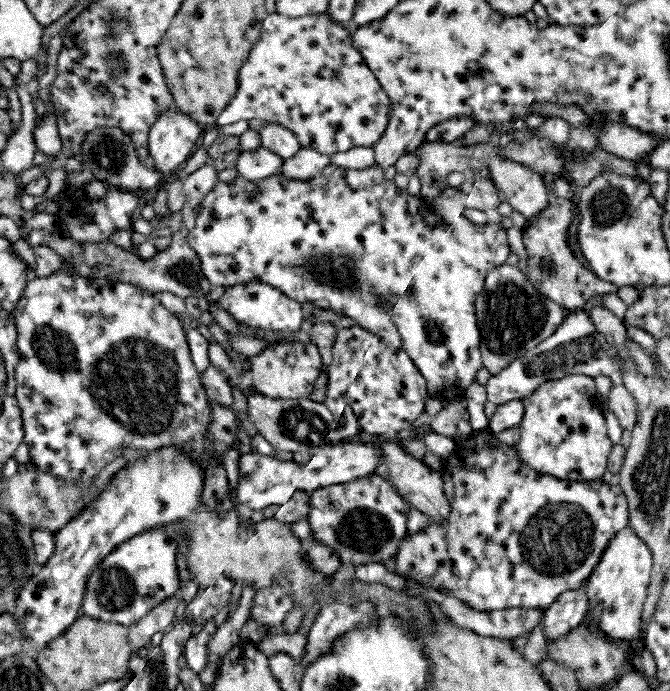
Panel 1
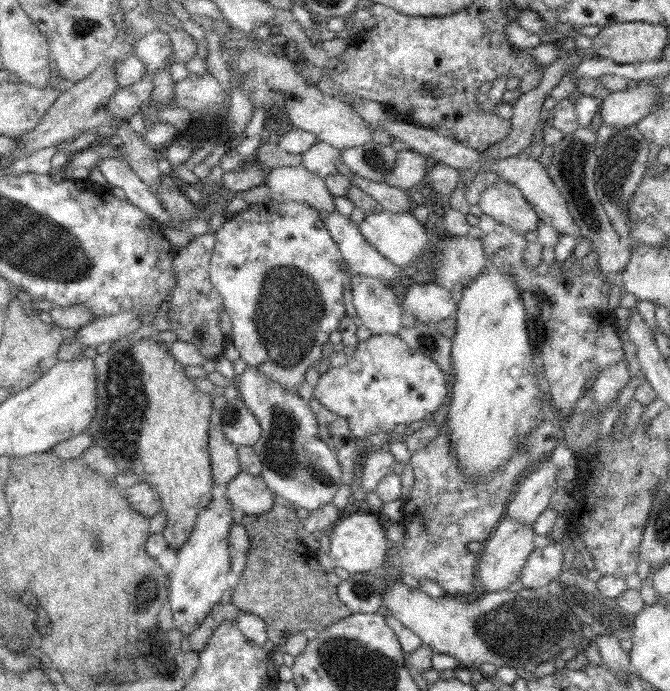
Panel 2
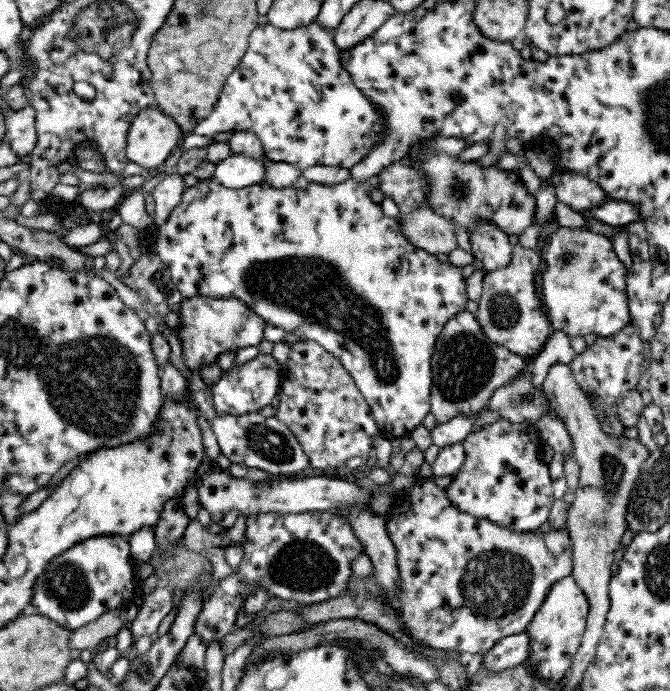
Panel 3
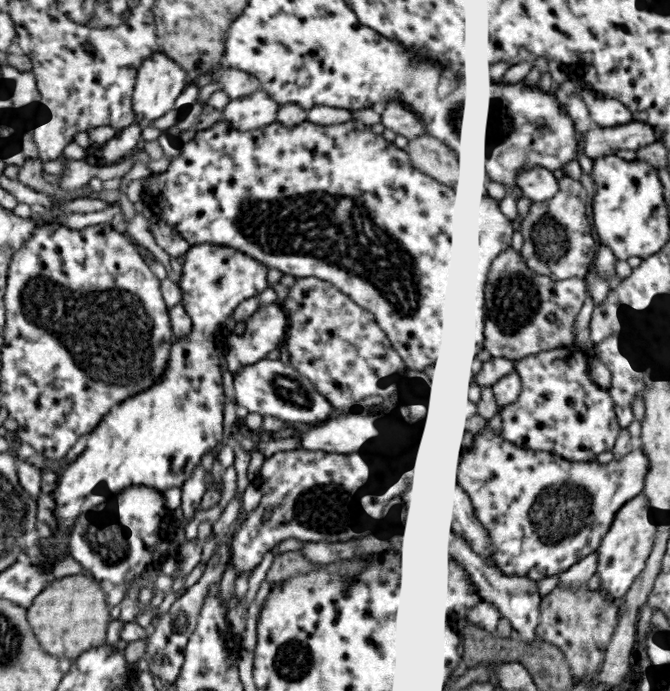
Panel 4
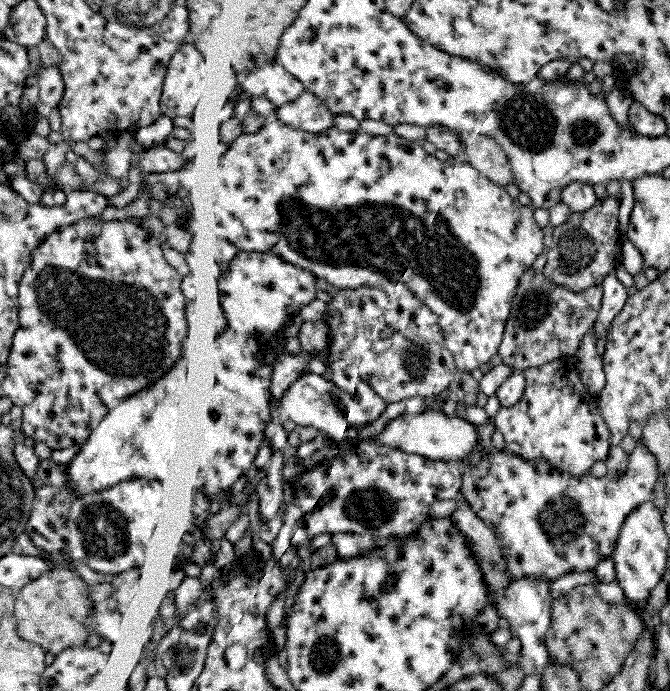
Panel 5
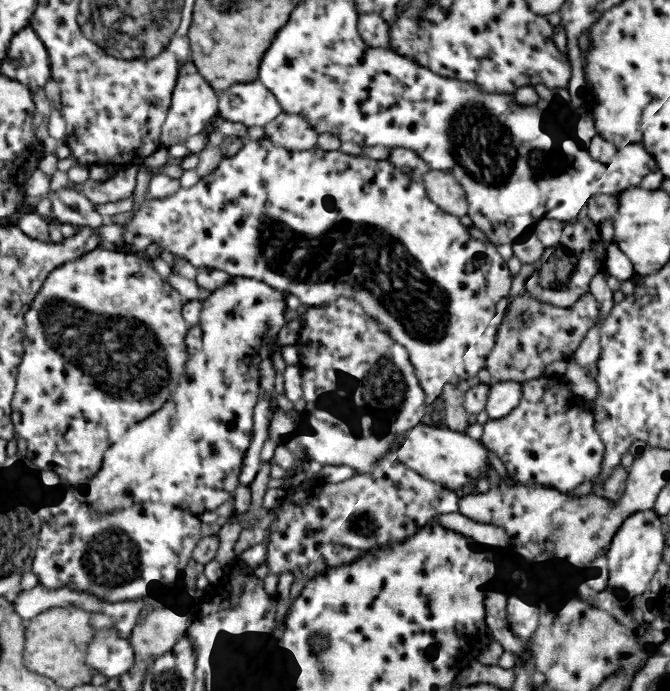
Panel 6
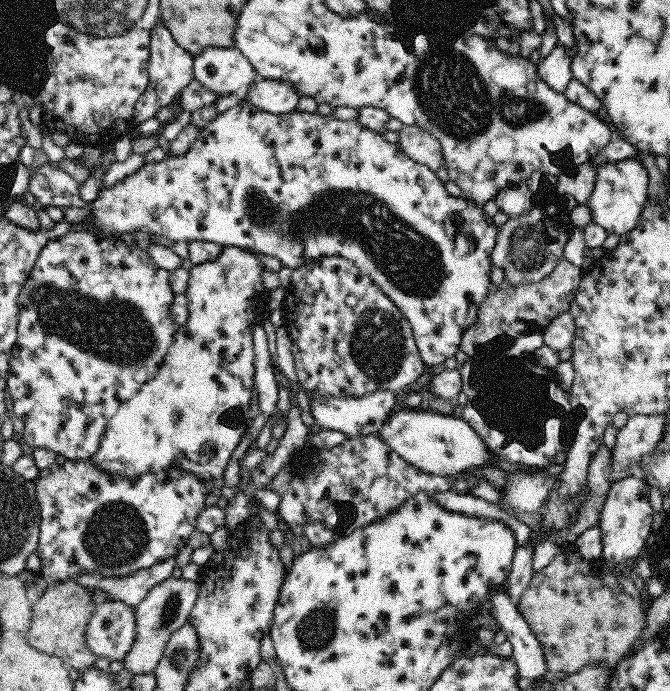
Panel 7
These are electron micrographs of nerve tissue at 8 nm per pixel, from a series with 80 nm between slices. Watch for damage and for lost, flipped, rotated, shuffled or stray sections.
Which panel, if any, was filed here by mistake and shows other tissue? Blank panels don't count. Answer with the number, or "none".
2

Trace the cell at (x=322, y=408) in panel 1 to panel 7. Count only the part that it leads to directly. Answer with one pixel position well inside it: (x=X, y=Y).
(x=358, y=416)

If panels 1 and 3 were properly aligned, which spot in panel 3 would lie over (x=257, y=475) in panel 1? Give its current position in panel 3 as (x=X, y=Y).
(x=214, y=486)

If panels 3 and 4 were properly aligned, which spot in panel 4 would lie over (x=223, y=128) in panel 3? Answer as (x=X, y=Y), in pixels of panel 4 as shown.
(x=229, y=75)

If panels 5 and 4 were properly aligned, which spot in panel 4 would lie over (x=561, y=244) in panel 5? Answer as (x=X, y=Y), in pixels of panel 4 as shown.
(x=532, y=237)

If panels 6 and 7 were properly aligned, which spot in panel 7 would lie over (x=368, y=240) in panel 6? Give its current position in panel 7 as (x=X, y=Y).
(x=352, y=201)

